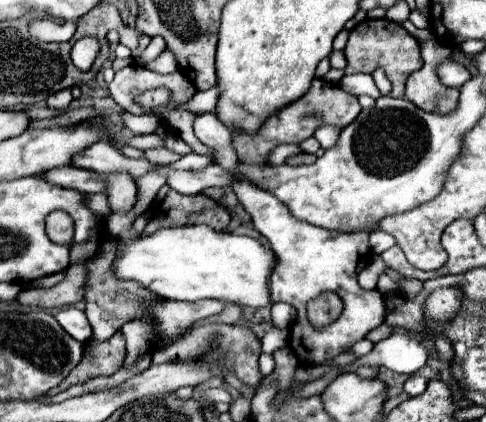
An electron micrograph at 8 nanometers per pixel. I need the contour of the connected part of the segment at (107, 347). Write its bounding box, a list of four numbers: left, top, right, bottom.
[46,331,126,396]

